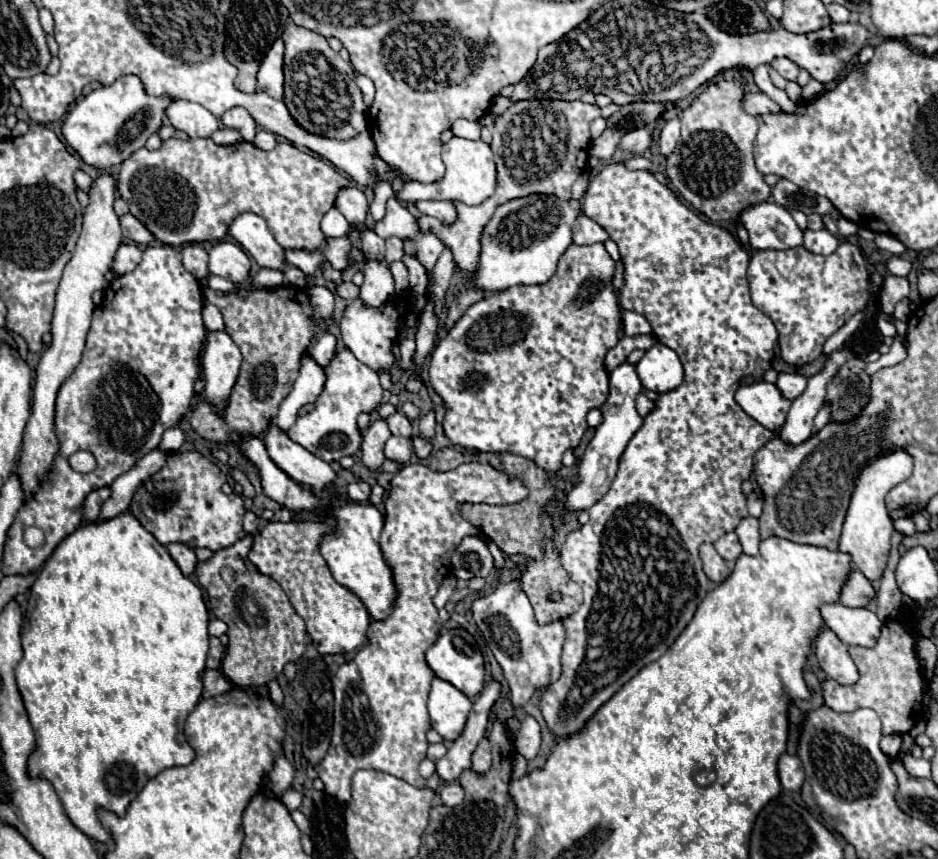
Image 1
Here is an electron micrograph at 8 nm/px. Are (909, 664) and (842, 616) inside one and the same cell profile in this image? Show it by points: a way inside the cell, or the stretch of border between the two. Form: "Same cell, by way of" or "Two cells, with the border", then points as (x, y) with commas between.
Two cells, with the border (848, 646), (862, 646), (869, 648), (875, 647), (878, 637), (881, 633), (883, 622)

